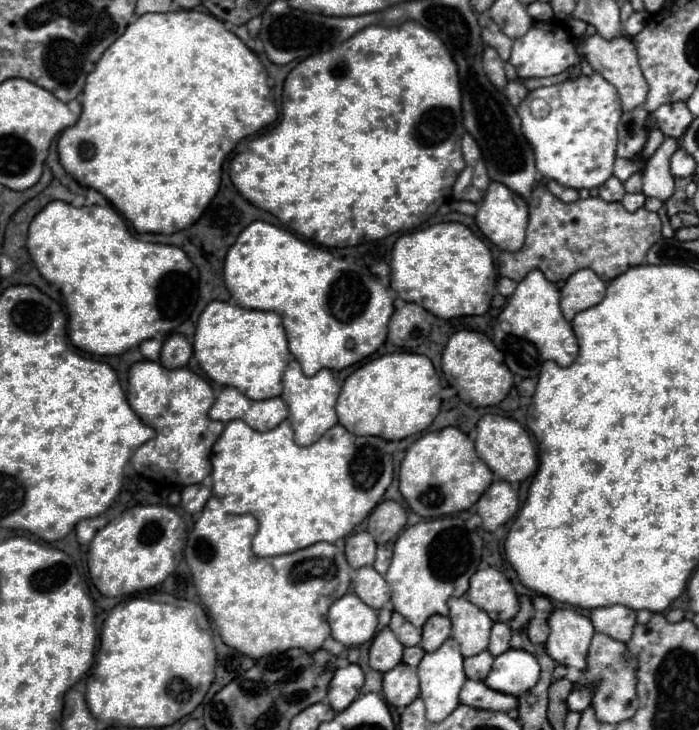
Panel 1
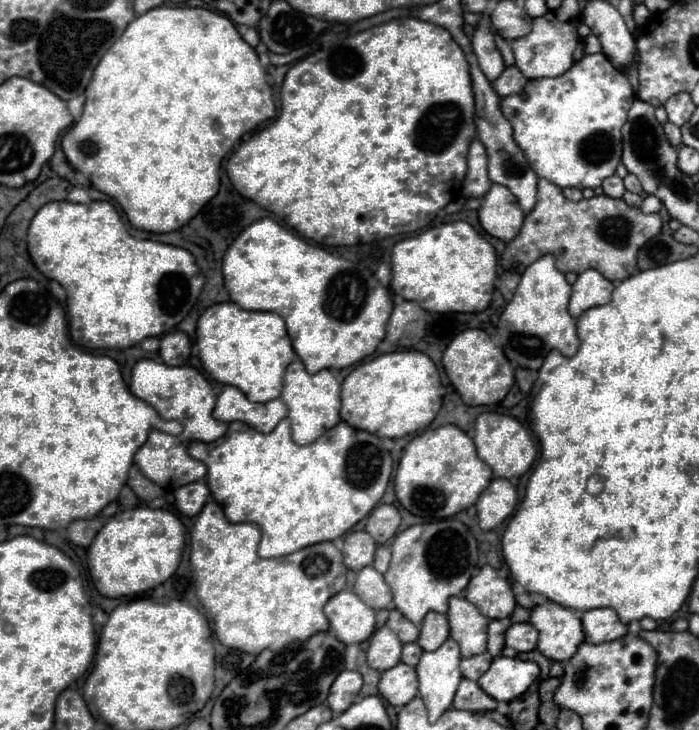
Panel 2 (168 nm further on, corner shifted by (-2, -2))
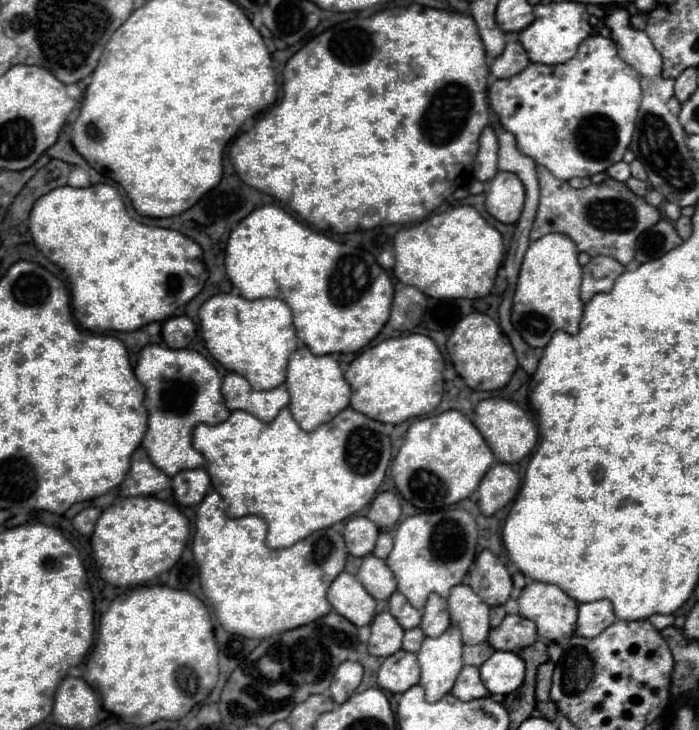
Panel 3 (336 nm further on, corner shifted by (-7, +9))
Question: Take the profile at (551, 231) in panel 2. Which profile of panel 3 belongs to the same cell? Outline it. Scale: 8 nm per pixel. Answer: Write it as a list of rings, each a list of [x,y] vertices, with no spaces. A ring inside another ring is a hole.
[[[538,167],[540,179],[540,205],[530,233],[530,241],[544,237],[546,233],[562,233],[570,237],[578,251],[594,255],[614,257],[618,263],[628,265],[634,259],[636,239],[644,229],[658,223],[658,209],[648,205],[644,197],[634,195],[624,183],[614,179],[604,179],[600,185],[590,185],[584,189],[572,189],[566,181],[556,179],[546,167]]]

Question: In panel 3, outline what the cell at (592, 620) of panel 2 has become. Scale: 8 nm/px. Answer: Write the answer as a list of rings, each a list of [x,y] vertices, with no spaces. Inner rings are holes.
[[[600,599],[600,601],[592,601],[592,603],[582,603],[580,613],[578,613],[576,635],[598,637],[598,633],[602,633],[602,629],[610,627],[614,621],[616,621],[616,617],[614,617],[614,609],[612,609],[610,601]]]

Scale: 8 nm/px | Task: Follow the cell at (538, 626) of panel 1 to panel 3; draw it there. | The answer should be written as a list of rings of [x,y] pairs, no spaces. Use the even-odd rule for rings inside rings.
[[[508,615],[488,635],[488,643],[498,651],[520,651],[532,645],[534,641],[536,641],[534,621],[520,615]]]

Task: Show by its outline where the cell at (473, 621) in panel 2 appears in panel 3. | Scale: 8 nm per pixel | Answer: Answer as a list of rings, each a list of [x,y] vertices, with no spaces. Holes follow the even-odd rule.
[[[456,585],[450,591],[448,611],[452,625],[462,631],[464,645],[478,645],[488,639],[490,607],[468,585]]]

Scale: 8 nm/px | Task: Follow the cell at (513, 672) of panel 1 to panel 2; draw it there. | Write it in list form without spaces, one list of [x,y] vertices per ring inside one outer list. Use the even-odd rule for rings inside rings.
[[[497,656],[489,670],[477,680],[477,684],[491,698],[511,702],[513,698],[521,696],[537,676],[539,666],[535,662]]]

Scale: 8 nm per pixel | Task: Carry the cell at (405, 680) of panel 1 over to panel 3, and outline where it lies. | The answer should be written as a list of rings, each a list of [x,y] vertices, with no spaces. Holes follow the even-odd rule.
[[[404,649],[386,657],[378,671],[378,685],[390,693],[406,693],[406,689],[414,687],[418,681],[418,657],[416,653],[408,653]]]

